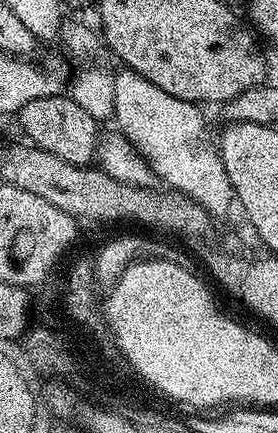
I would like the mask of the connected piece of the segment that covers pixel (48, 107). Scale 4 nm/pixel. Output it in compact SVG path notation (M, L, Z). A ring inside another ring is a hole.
M59 93L28 101L28 105L24 105L22 110L17 112L17 119L23 133L30 138L27 140L41 151L52 153L77 167L85 167L95 162L100 146L100 123L80 109L69 94Z

